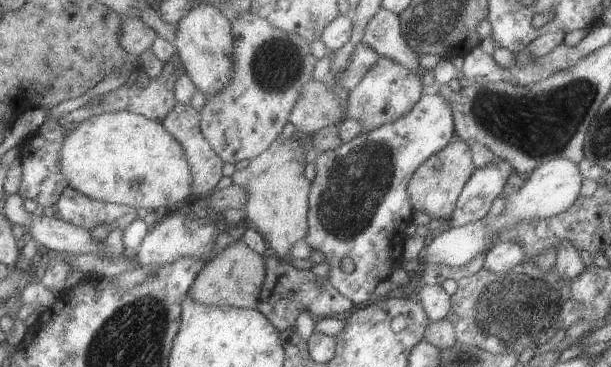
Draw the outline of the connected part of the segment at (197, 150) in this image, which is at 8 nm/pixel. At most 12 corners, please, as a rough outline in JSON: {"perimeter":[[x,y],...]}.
{"perimeter":[[185,73],[163,126],[183,145],[195,194],[209,195],[225,162],[189,105],[198,88]]}

